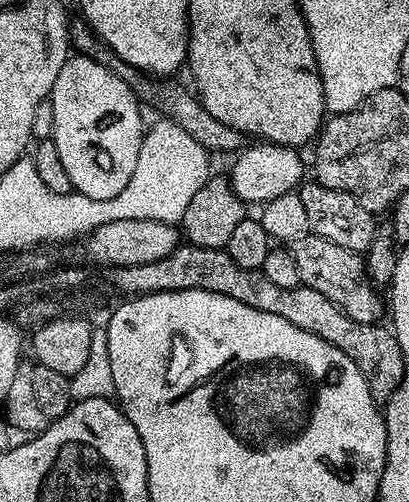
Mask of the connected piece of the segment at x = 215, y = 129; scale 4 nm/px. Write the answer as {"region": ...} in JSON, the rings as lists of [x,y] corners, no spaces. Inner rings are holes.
{"region":[[[79,21],[78,24],[73,24],[70,27],[70,38],[75,52],[92,56],[96,62],[110,67],[131,87],[134,94],[147,108],[149,108],[148,106],[155,107],[159,111],[157,113],[159,116],[169,119],[171,123],[184,129],[184,133],[188,133],[188,137],[195,139],[207,151],[211,153],[217,153],[217,151],[237,153],[247,146],[247,136],[243,135],[241,131],[234,131],[232,125],[224,125],[224,121],[216,121],[216,117],[212,117],[212,113],[208,113],[208,109],[202,107],[202,100],[189,86],[186,86],[187,88],[181,87],[178,83],[170,83],[174,81],[169,78],[151,77],[149,74],[138,72],[135,67],[130,67],[123,59],[117,58],[109,47],[100,45],[100,40],[91,31],[89,23]]]}

